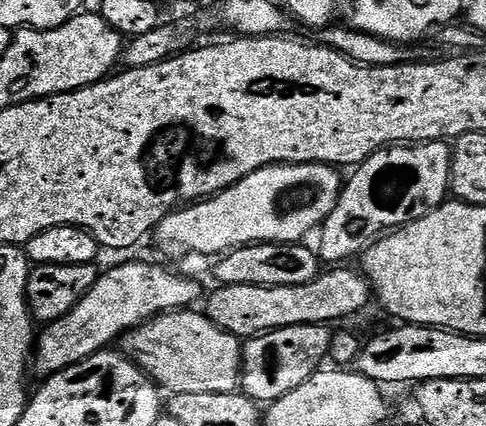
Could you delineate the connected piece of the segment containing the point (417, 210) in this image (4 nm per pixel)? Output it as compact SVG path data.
M425 140L422 144L389 144L380 148L370 158L355 165L352 177L343 181L338 198L338 206L318 229L320 244L318 255L325 265L340 266L359 257L389 230L401 228L403 224L414 222L433 212L440 203L450 196L450 166L452 165L452 144L447 140Z

